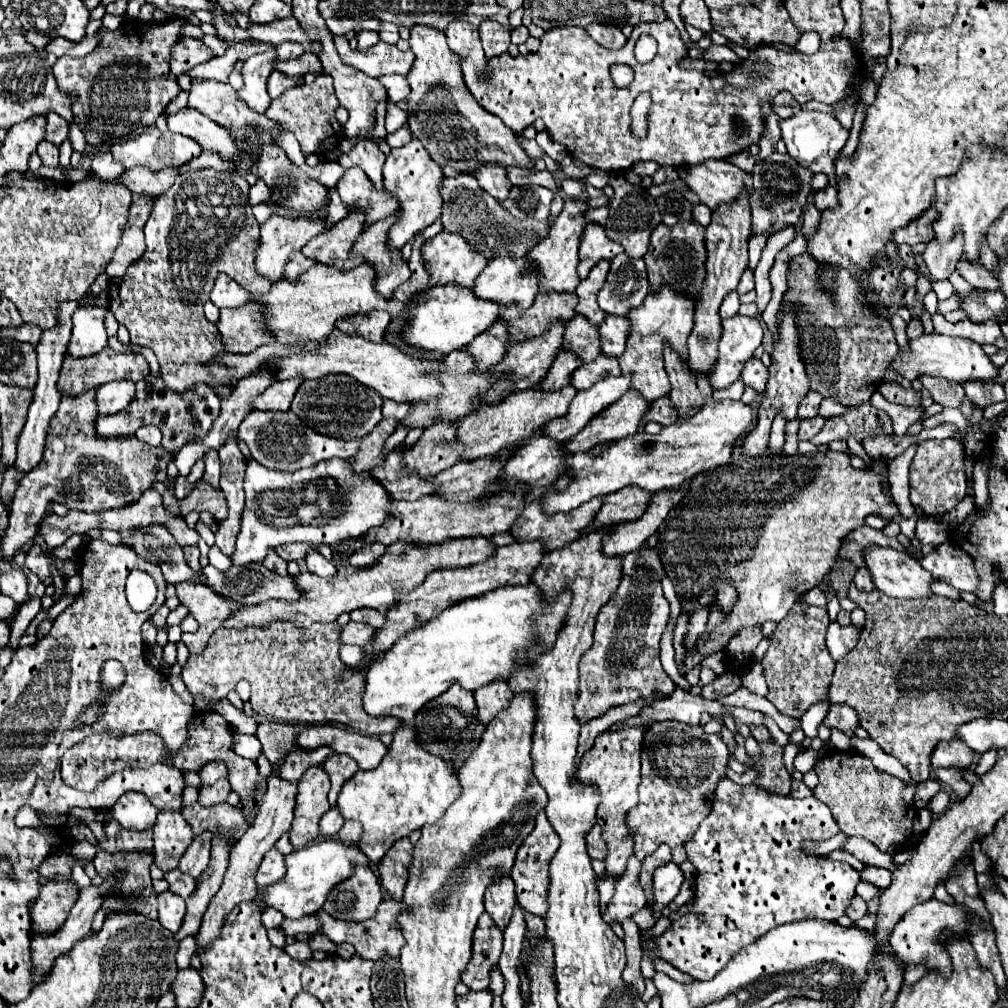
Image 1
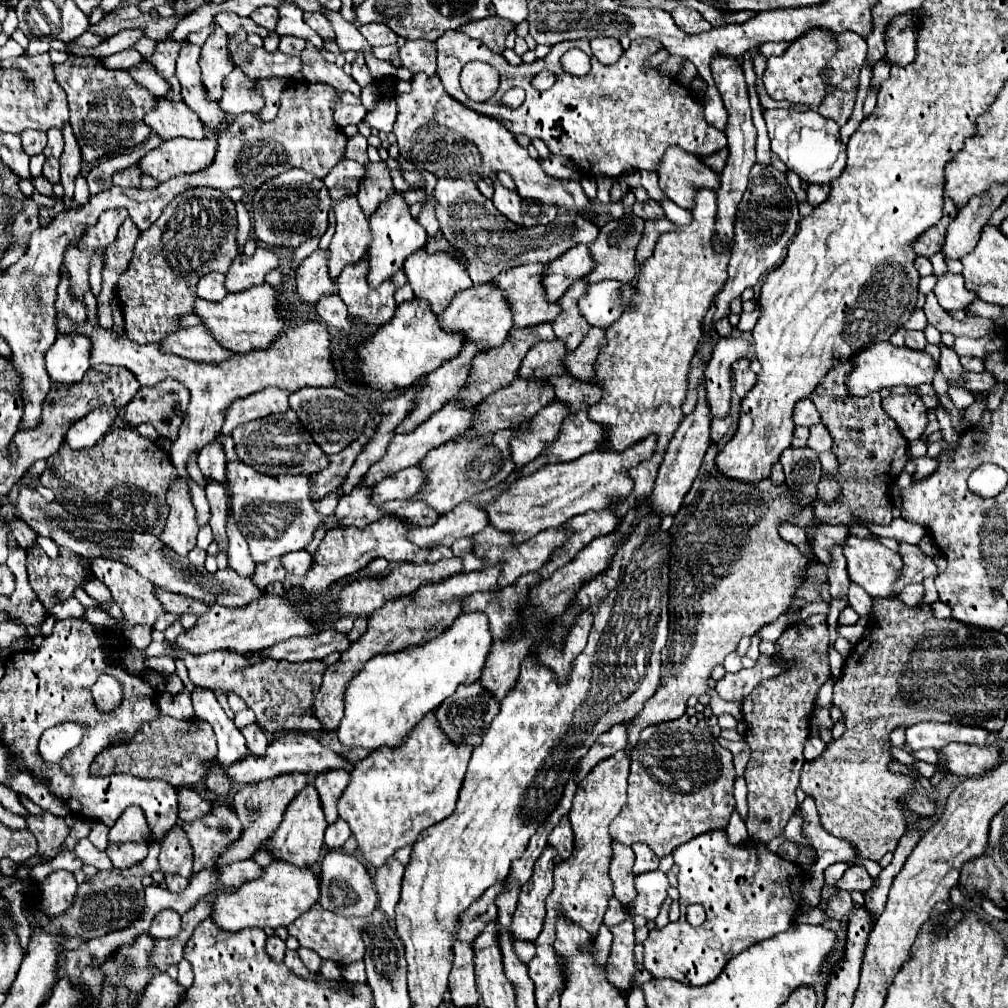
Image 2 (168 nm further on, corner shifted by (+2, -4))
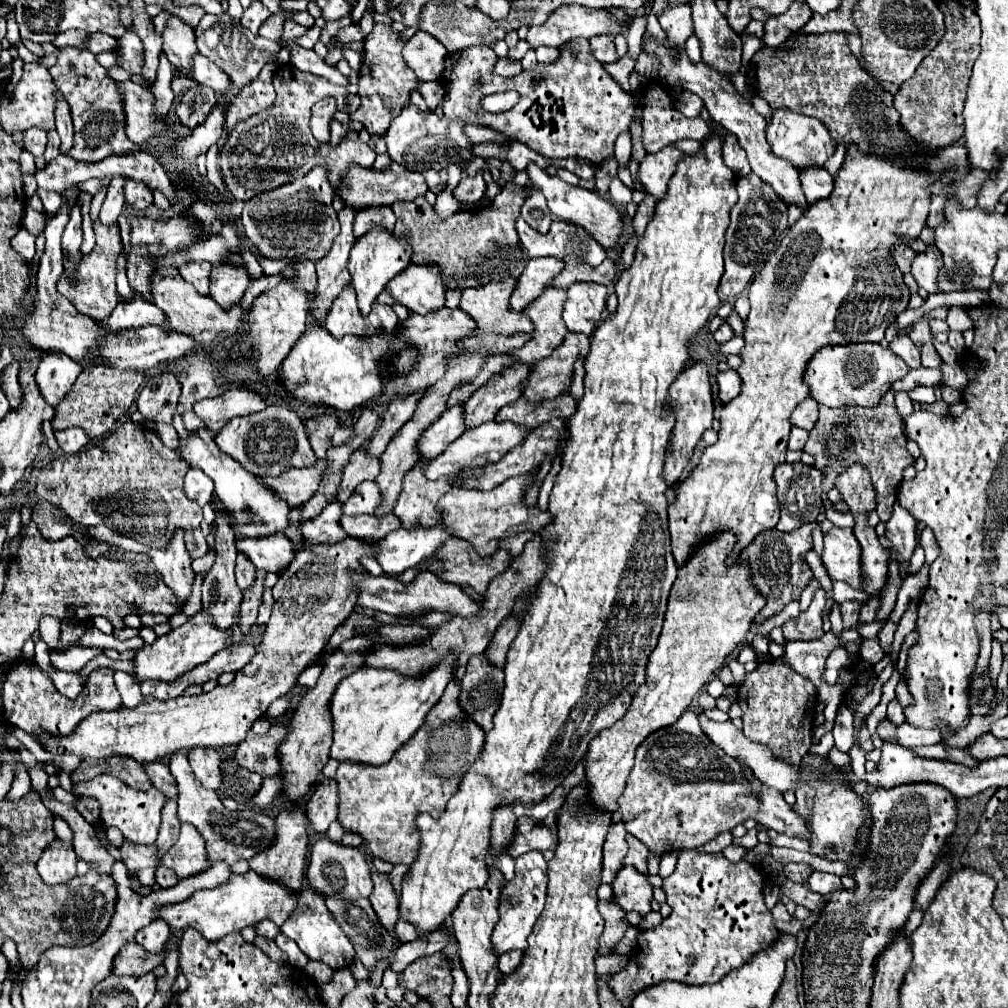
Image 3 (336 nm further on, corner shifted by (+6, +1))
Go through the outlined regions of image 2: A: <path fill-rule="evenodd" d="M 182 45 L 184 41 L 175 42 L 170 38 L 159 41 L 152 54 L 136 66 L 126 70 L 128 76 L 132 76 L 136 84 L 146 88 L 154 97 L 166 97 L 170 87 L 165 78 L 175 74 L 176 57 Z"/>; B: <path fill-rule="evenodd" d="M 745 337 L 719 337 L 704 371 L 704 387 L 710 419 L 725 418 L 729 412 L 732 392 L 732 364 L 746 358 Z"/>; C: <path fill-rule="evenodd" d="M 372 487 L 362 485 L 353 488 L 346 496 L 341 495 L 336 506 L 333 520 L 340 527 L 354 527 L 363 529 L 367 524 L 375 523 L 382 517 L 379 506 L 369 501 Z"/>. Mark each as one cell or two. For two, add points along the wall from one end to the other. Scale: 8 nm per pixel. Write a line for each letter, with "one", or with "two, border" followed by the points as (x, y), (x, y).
A: two, border (144, 60), (155, 69), (164, 79)
B: one
C: one

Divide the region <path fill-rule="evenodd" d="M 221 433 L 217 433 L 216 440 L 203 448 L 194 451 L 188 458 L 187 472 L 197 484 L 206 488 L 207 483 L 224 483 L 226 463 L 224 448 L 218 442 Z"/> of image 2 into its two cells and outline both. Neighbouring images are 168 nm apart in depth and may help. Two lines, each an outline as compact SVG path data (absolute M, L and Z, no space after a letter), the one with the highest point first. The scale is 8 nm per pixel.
M217 433L216 440L211 441L199 449L197 464L206 483L224 483L226 463L224 448L218 442L221 433Z
M199 450L194 451L188 458L187 463L187 472L188 476L190 476L197 484L200 485L202 488L206 488L207 483L205 482L205 479L203 478L203 475L201 474L201 469L199 468L199 465L197 464L197 460L199 457Z

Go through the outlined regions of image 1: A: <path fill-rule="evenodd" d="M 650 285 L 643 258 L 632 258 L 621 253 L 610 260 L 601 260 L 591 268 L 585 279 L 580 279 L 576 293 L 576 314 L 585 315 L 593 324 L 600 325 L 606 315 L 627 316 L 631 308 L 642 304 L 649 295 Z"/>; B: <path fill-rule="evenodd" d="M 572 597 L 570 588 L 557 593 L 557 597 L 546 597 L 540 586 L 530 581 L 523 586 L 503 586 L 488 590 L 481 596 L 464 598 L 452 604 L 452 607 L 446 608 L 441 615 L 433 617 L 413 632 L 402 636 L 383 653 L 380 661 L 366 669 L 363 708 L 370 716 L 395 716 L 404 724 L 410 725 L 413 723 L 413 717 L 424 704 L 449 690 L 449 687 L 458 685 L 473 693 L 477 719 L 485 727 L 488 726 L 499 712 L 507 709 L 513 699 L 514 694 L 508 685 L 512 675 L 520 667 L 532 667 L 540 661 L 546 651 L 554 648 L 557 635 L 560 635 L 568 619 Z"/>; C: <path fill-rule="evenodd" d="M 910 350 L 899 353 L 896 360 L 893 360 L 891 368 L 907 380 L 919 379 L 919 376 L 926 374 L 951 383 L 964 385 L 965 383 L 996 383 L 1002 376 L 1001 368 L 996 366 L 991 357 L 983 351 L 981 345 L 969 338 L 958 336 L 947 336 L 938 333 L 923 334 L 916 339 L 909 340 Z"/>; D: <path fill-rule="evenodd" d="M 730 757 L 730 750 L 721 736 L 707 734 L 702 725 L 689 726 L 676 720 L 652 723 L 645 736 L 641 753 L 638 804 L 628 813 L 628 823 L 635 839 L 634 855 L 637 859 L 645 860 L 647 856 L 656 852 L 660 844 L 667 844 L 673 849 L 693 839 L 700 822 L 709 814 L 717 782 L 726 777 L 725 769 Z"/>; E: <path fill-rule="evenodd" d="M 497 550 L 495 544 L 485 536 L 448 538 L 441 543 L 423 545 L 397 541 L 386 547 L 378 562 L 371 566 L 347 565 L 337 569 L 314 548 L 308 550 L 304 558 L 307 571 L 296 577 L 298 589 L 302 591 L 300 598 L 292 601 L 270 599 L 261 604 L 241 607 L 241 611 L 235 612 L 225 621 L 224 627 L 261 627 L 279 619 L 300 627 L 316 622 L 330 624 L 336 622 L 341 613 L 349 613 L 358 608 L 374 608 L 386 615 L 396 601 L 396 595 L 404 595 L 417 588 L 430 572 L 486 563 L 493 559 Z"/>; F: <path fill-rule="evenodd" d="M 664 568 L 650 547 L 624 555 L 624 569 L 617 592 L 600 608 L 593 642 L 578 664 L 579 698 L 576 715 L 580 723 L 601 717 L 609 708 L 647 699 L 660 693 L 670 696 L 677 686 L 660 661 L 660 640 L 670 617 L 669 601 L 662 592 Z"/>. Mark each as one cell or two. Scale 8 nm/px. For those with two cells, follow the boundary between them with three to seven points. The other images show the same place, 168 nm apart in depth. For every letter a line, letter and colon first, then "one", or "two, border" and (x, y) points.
A: two, border (610, 261), (604, 284), (596, 295), (599, 307), (606, 314)
B: two, border (507, 681), (497, 678), (489, 683), (480, 685), (472, 692)
C: one
D: one
E: two, border (338, 569), (330, 579), (322, 578), (307, 571)
F: one

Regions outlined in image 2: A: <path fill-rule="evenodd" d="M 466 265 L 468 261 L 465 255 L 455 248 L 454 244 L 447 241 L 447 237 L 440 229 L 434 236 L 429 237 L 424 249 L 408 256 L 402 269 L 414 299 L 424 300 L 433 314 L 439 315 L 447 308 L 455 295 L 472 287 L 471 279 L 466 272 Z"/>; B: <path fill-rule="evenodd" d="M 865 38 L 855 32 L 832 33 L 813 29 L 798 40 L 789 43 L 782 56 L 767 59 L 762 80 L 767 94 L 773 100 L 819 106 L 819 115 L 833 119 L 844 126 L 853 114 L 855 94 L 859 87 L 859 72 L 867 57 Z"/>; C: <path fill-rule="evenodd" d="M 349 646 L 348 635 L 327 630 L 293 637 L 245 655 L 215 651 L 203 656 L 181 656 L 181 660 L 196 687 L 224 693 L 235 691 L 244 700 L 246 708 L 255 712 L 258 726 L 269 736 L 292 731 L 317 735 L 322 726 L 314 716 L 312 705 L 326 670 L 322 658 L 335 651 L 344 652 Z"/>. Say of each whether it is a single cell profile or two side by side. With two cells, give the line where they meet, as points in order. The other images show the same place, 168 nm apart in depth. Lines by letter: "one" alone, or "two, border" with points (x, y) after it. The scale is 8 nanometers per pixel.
A: two, border (424, 248), (429, 253), (446, 251), (449, 254), (455, 255), (465, 265)
B: two, border (835, 34), (835, 51), (820, 72), (828, 91), (819, 105)
C: two, border (245, 655), (250, 663), (268, 658), (291, 662), (321, 659)

